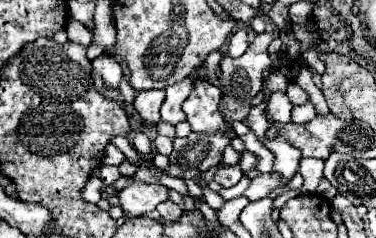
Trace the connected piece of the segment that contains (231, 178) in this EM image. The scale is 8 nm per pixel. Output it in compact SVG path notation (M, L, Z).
M239 166L223 168L215 174L215 182L219 182L223 188L229 188L229 186L235 186L241 180L241 176L243 176L243 172L241 172Z

